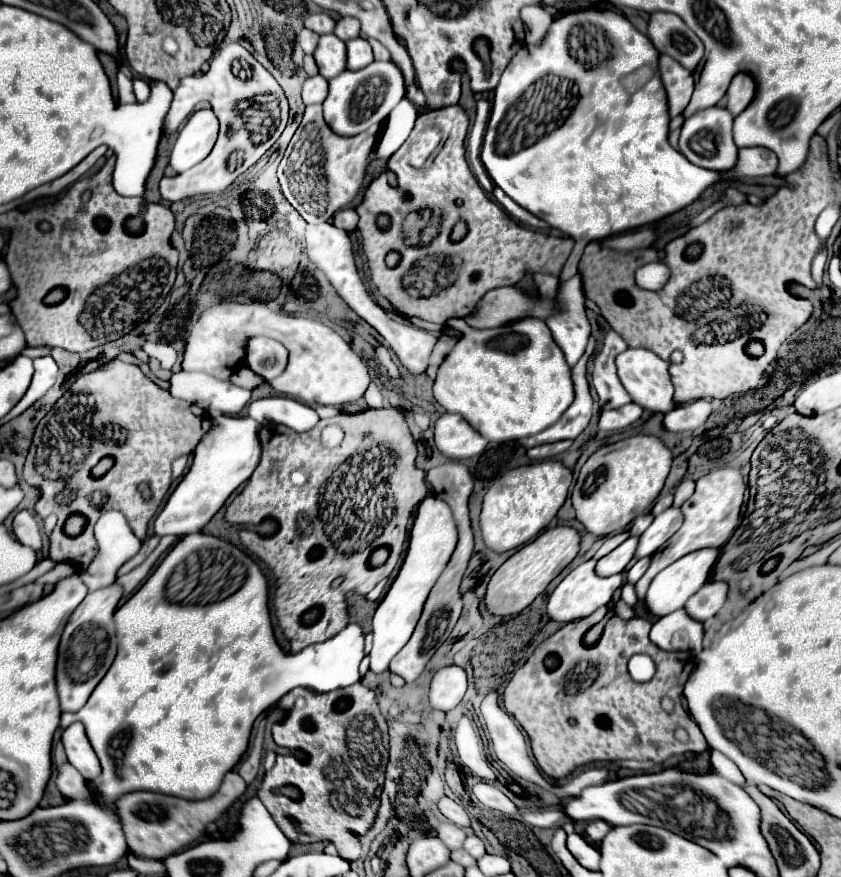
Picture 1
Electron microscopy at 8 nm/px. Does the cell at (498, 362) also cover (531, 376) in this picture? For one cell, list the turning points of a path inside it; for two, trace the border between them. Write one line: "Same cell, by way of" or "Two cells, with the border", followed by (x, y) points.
Same cell, by way of (514, 373)

